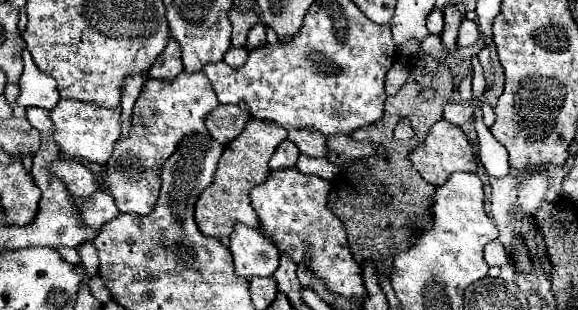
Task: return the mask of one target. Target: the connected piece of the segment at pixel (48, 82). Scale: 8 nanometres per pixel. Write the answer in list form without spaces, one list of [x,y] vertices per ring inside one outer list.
[[[24,48],[22,50],[22,58],[24,58],[24,72],[20,76],[20,96],[18,96],[18,104],[28,108],[28,106],[40,106],[46,110],[52,110],[58,100],[58,88],[56,88],[56,80],[44,72],[40,72],[34,62],[30,52]]]

